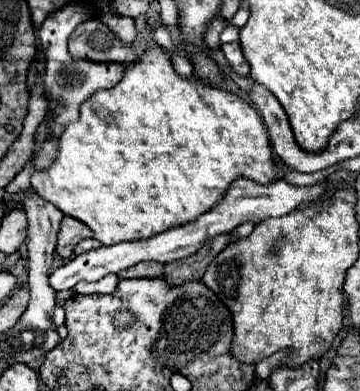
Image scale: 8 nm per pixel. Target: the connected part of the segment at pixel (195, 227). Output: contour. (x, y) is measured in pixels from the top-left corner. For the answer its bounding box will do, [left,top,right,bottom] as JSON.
[49,176,323,292]

